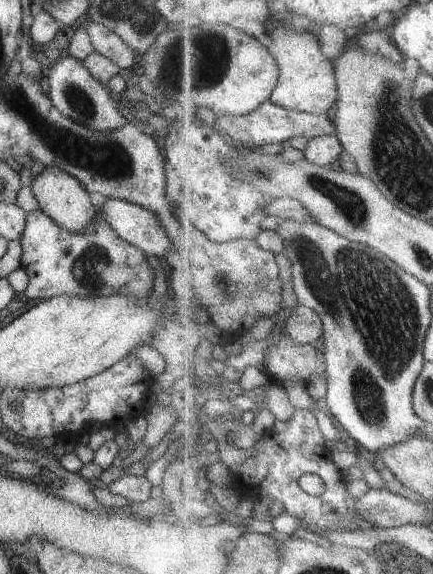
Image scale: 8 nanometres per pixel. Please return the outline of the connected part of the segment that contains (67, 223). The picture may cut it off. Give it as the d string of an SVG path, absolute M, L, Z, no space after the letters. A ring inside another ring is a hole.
M44 166L31 181L29 187L44 215L47 215L62 229L75 232L80 231L84 226L90 225L90 218L96 211L90 203L88 192L69 173L56 166Z

